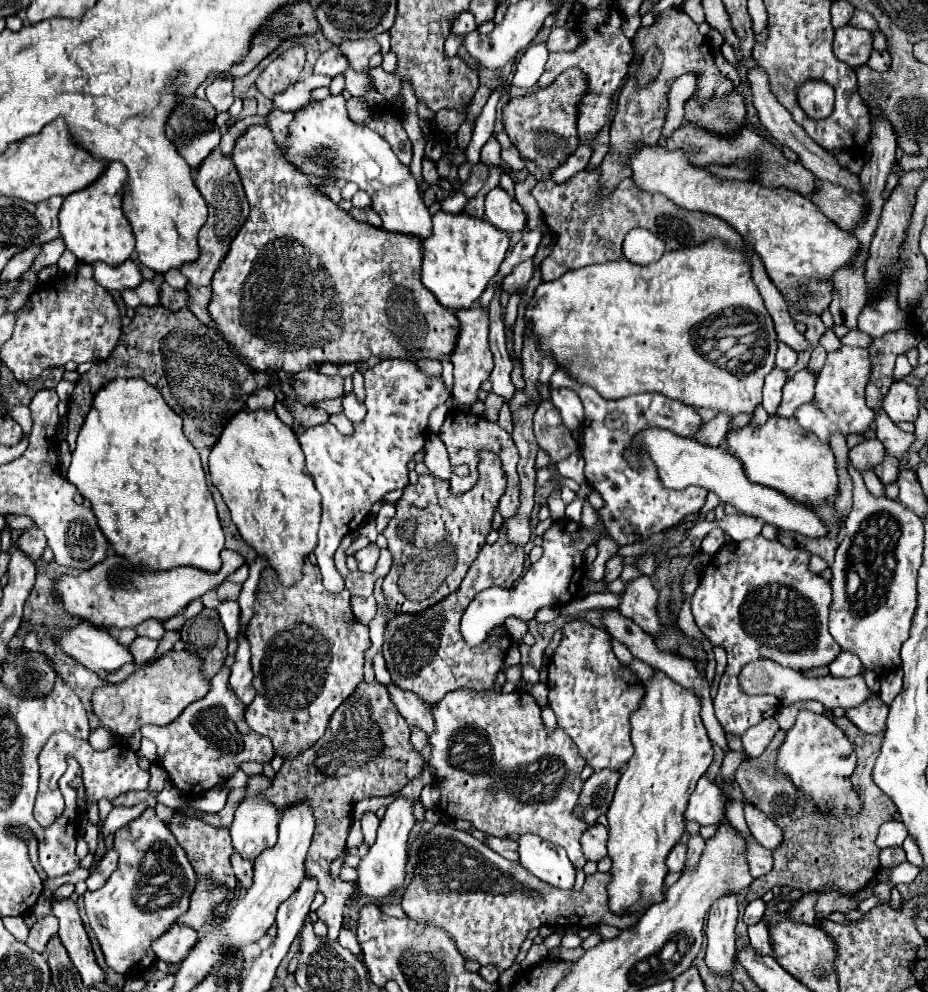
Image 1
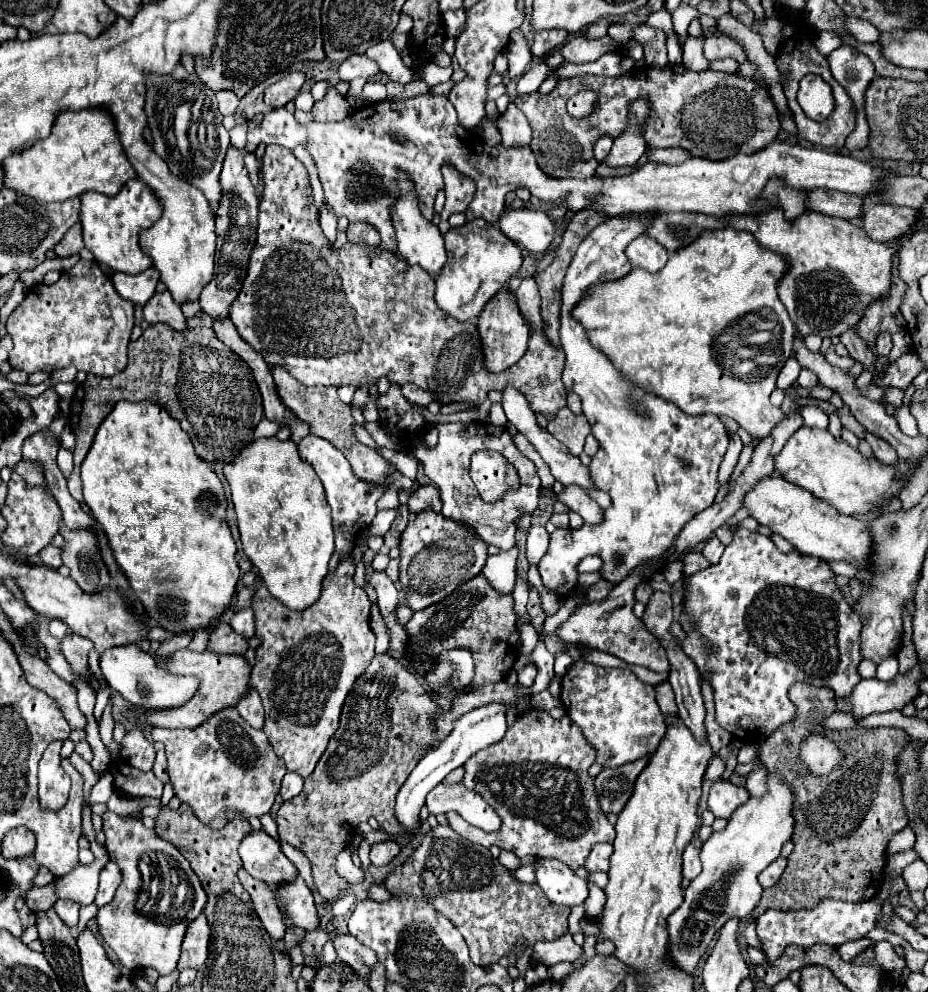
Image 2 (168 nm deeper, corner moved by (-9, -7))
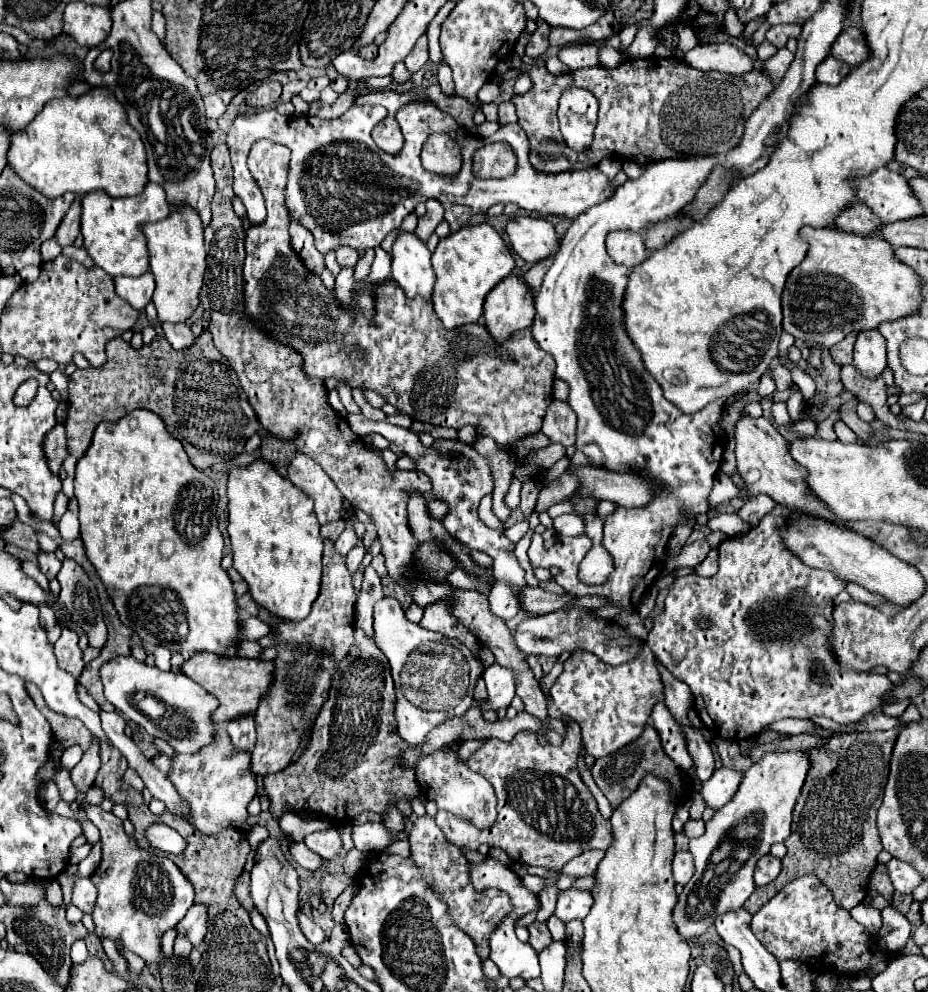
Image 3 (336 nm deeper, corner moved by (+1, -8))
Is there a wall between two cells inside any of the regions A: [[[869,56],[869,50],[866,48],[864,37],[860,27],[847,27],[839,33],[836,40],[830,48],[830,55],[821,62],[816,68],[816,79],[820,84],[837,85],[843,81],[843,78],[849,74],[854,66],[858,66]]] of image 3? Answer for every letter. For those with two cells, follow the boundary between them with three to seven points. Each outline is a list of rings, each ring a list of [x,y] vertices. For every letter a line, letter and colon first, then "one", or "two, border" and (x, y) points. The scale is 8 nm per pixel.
A: two, border (829, 55), (840, 62), (851, 67)

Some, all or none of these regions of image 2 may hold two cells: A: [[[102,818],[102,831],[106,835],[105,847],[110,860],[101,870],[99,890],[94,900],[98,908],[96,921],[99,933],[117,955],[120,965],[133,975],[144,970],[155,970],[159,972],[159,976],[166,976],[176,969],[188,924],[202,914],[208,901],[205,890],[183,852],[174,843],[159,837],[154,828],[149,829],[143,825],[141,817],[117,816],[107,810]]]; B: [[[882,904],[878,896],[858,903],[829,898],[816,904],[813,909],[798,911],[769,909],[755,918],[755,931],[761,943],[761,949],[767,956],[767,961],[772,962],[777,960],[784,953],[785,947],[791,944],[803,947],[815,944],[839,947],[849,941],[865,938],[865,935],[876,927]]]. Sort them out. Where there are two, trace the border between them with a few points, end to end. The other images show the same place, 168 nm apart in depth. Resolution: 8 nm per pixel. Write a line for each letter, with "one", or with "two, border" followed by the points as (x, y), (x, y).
A: two, border (110, 860), (112, 859), (120, 869), (121, 879), (110, 901), (98, 908)
B: one

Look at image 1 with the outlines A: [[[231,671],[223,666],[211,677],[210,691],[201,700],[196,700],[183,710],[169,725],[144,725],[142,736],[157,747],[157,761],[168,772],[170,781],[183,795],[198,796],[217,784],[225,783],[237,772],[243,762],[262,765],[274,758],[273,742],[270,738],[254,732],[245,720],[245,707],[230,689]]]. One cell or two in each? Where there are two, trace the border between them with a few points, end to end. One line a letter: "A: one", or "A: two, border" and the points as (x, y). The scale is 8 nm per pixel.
A: one

